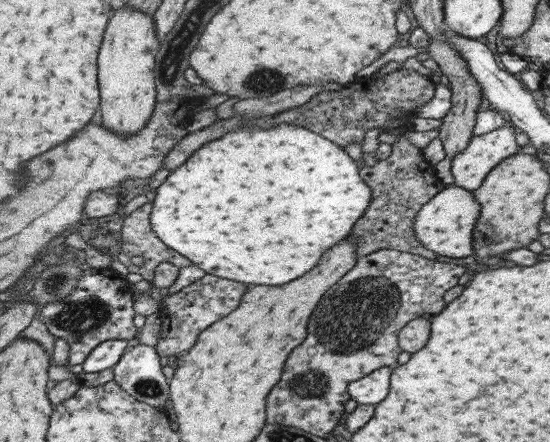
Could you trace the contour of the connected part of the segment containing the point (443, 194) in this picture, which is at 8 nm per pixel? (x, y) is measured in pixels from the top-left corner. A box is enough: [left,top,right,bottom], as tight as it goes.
[412,184,479,257]

